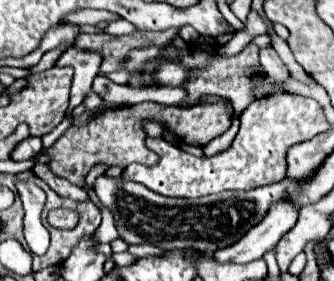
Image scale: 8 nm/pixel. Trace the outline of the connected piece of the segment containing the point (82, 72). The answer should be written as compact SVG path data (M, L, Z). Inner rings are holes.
M69 48L57 62L59 66L71 66L75 70L75 78L73 78L73 88L71 88L71 100L69 100L69 108L67 108L67 118L71 120L71 126L83 126L87 124L91 118L79 118L73 114L73 110L83 102L85 92L91 90L91 82L99 72L101 66L101 58L97 52L81 52L79 48Z

